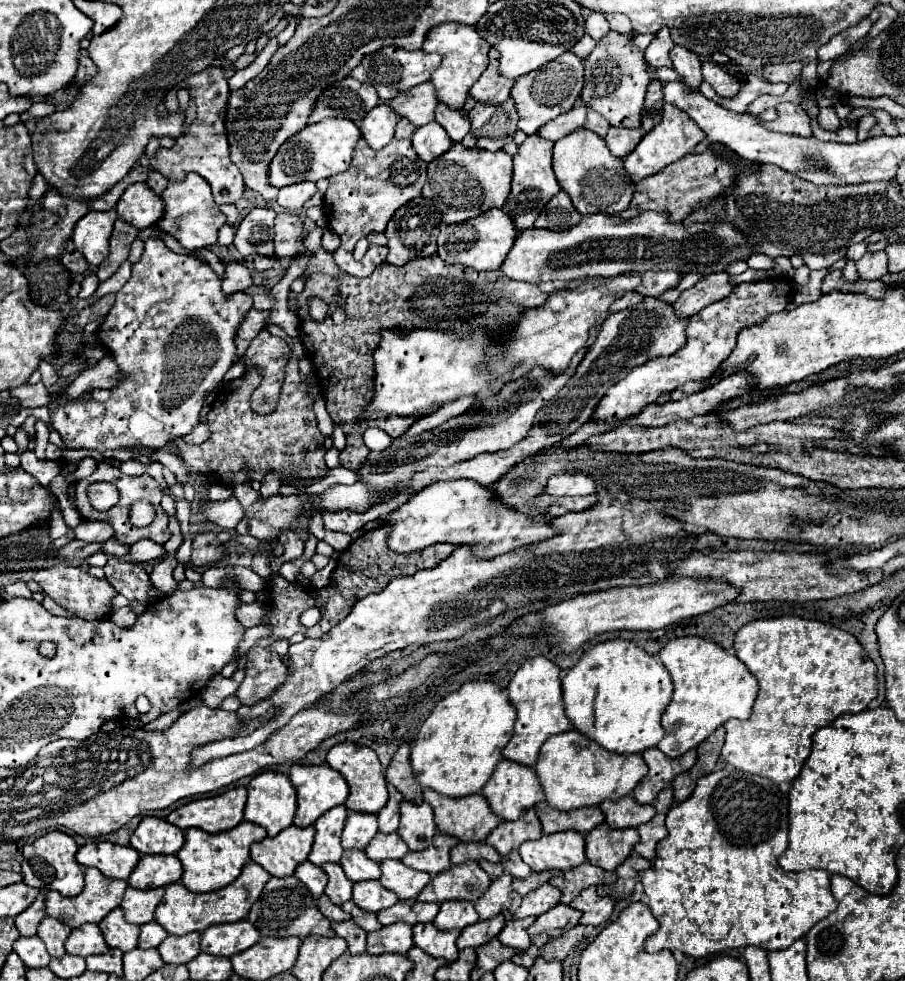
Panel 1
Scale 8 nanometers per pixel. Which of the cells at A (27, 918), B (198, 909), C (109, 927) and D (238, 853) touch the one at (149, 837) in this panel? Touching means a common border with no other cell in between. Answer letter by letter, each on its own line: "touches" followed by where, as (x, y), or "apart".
A: apart
B: apart
C: apart
D: touches (182, 845)

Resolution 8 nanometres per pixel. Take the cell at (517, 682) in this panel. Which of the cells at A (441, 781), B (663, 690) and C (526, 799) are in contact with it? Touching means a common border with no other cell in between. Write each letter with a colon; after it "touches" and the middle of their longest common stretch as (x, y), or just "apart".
A: touches (514, 722)
B: touches (563, 705)
C: touches (518, 763)

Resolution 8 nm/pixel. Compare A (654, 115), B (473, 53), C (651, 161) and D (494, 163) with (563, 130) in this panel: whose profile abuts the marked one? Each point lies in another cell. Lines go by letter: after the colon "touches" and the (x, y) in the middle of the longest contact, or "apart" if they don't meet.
A: apart
B: apart
C: apart
D: apart

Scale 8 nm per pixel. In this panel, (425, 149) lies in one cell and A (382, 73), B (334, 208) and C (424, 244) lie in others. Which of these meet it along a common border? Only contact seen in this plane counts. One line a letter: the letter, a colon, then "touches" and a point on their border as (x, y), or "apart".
A: apart
B: touches (417, 153)
C: apart

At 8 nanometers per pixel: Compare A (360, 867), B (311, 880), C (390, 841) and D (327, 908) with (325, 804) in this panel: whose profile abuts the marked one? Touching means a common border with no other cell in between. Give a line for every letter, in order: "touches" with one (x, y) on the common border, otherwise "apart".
A: apart
B: apart
C: apart
D: apart

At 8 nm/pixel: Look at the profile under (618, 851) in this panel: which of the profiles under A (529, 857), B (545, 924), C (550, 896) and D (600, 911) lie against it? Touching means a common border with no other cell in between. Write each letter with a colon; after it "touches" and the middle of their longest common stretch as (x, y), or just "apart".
A: touches (584, 849)
B: apart
C: apart
D: apart

